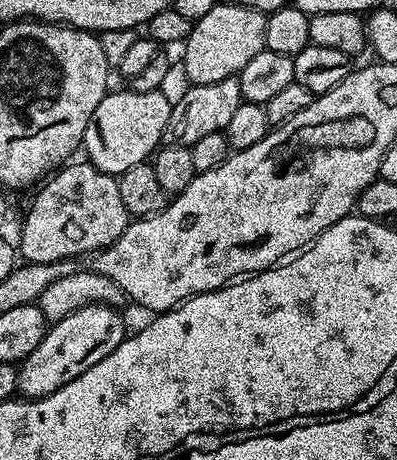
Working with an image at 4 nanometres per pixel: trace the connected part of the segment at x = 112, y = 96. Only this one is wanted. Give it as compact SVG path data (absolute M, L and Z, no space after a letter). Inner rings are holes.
M108 91L85 126L82 151L87 151L86 159L94 168L118 178L129 166L144 163L164 143L170 117L171 103L158 91Z

